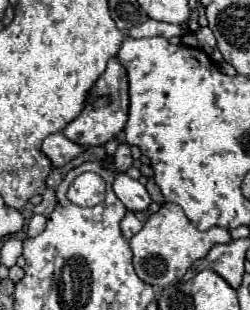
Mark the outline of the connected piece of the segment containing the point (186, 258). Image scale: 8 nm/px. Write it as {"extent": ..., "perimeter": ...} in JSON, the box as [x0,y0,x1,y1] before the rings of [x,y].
{"extent":[130,204,232,288],"perimeter":[[[164,204],[156,214],[148,218],[144,228],[130,240],[130,248],[134,252],[134,270],[140,276],[140,280],[156,288],[164,288],[182,278],[190,268],[190,264],[198,258],[204,258],[214,244],[228,244],[228,242],[232,242],[228,230],[210,228],[206,232],[200,232],[190,224],[180,206]]]}

